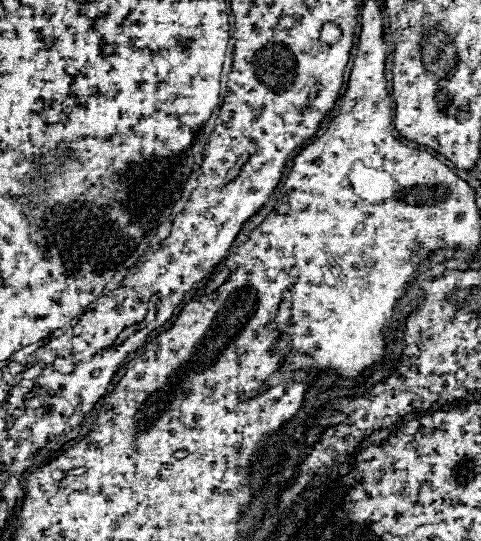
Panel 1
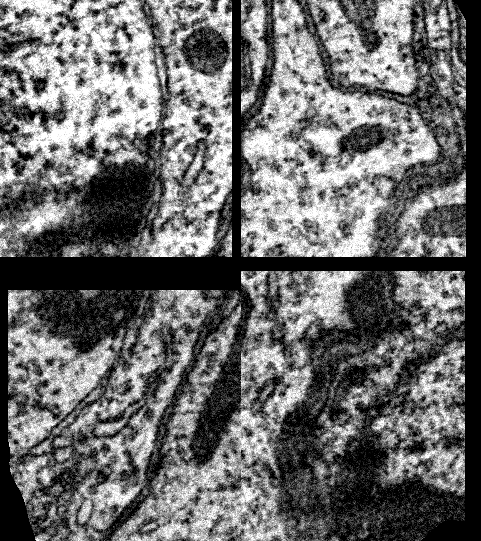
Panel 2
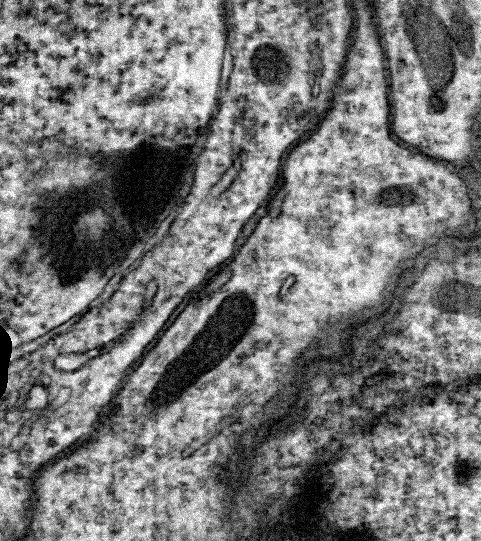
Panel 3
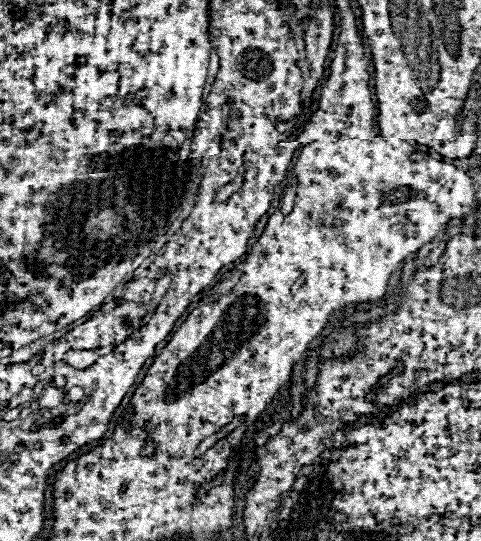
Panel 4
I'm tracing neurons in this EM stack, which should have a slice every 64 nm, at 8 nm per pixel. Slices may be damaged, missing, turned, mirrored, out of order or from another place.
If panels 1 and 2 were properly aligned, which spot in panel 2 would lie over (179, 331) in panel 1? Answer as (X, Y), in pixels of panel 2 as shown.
(206, 364)

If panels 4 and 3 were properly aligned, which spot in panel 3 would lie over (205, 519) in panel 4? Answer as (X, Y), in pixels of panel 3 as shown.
(193, 521)

